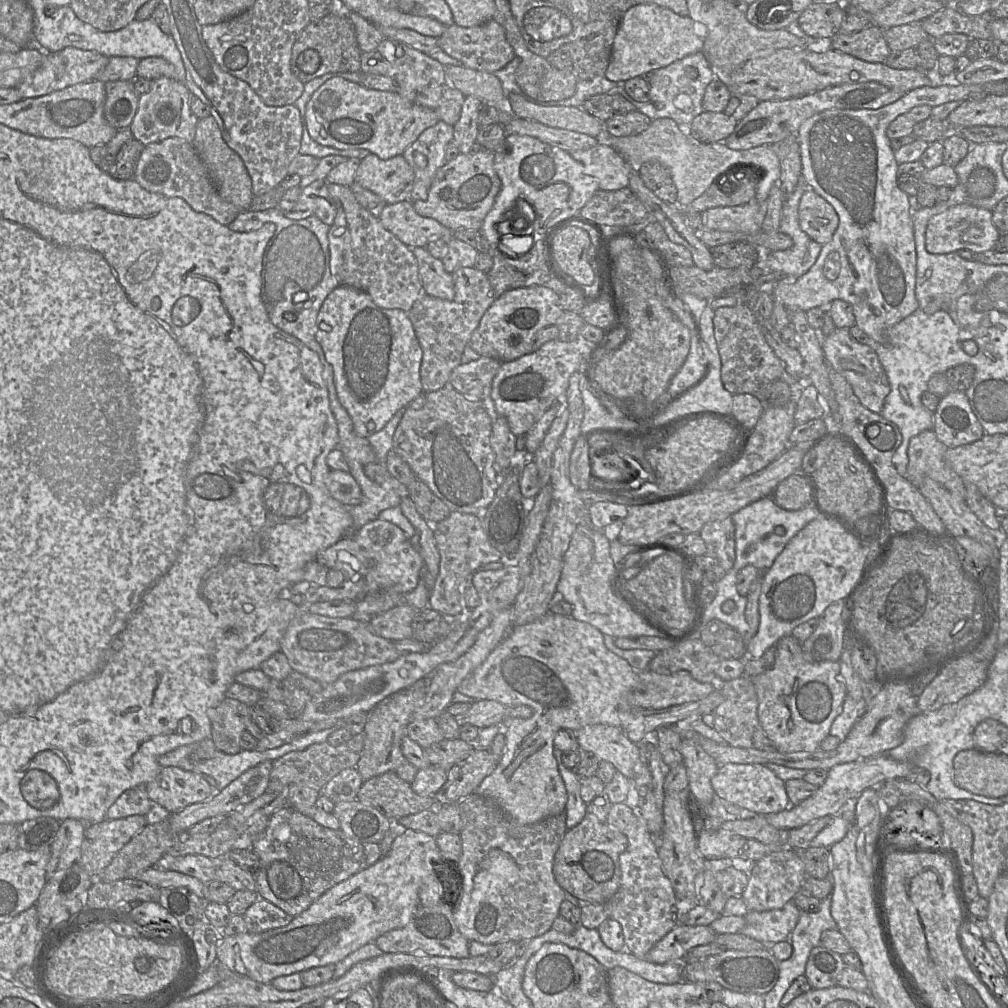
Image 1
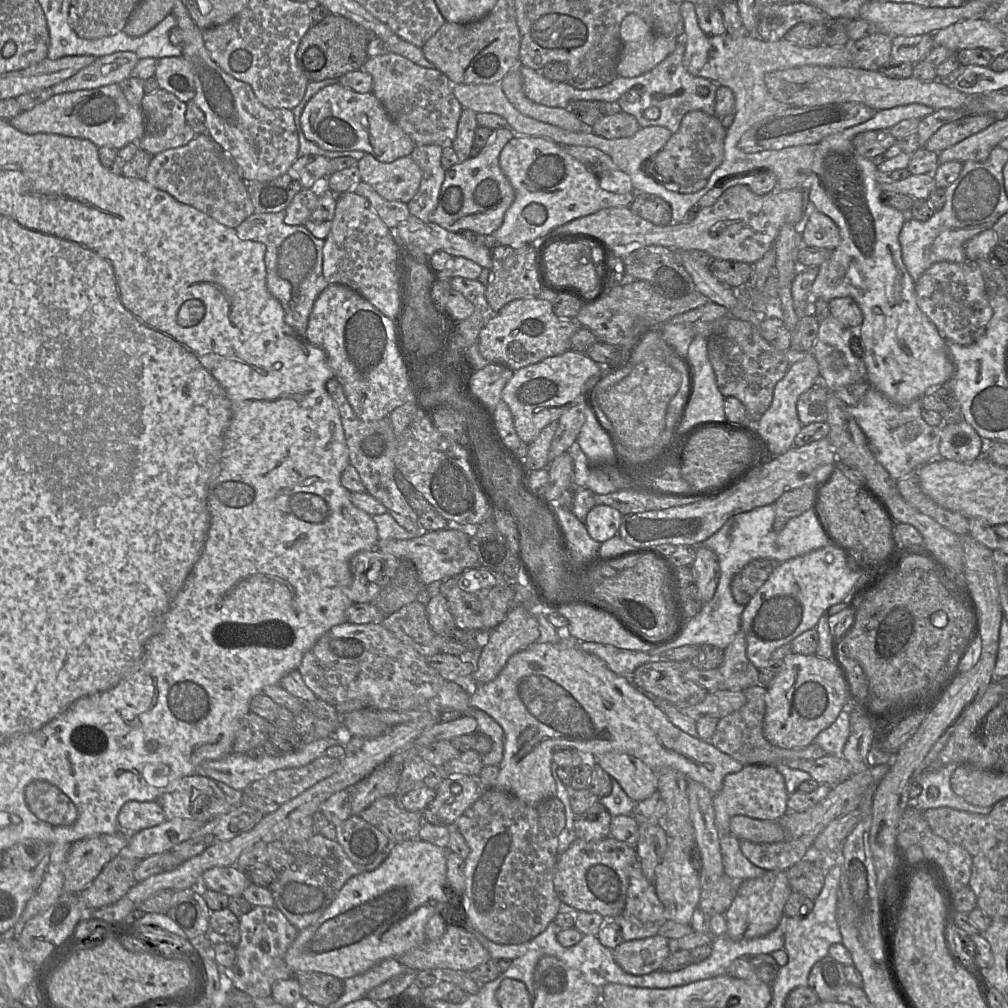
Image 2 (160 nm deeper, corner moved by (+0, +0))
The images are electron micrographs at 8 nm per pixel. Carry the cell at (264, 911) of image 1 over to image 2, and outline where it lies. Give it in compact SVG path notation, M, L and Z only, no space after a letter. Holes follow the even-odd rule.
M254 906L239 918L240 942L236 947L234 964L226 969L233 987L253 998L271 996L272 985L278 980L287 980L294 972L285 962L286 952L298 936L299 931L277 907Z

